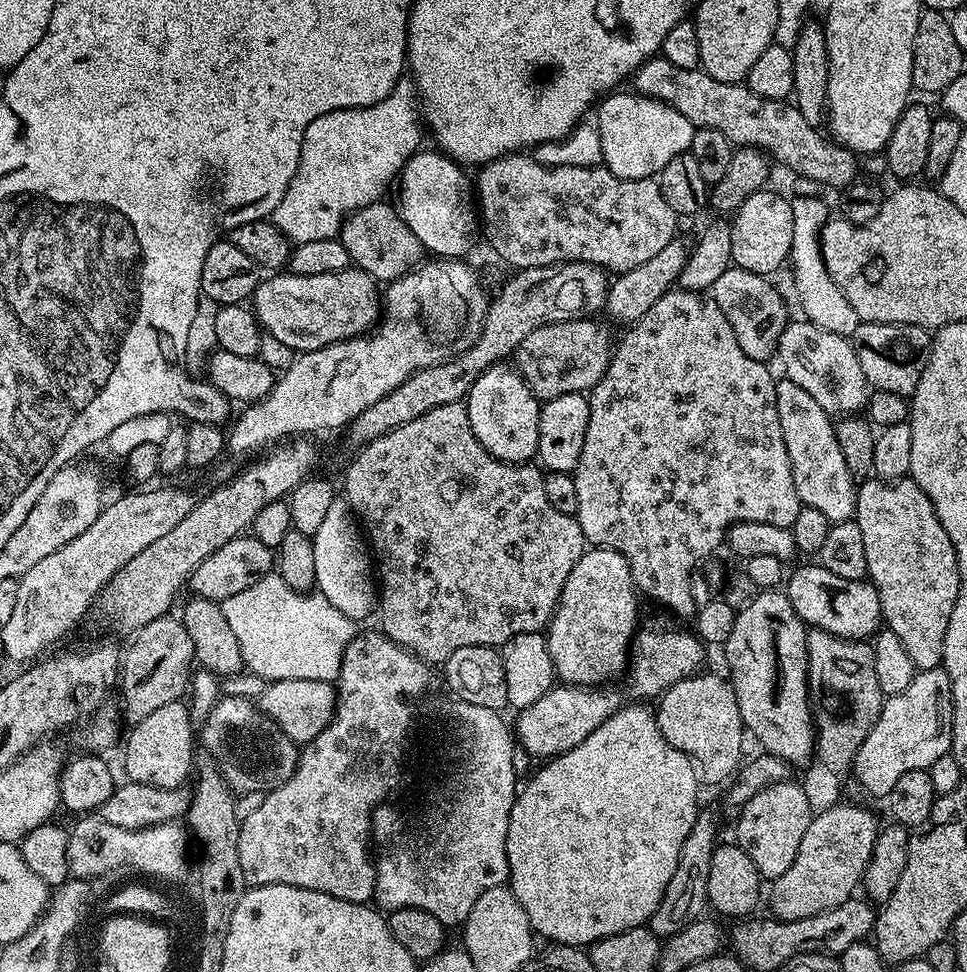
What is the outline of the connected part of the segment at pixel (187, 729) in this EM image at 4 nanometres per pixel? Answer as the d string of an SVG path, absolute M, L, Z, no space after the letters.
M183 699L166 702L142 722L131 725L132 733L123 741L124 772L133 784L145 784L155 788L180 788L183 780L192 772L192 723L194 717Z

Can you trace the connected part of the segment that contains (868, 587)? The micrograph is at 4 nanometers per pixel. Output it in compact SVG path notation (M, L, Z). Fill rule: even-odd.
M816 562L791 571L784 584L784 593L800 620L836 637L865 641L879 631L883 621L881 600L871 581L839 578Z

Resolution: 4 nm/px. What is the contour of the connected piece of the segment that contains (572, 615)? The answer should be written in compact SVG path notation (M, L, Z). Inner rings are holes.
M592 546L582 554L582 558L578 558L574 570L570 570L570 578L566 578L562 586L556 613L552 615L552 621L546 629L557 681L568 686L604 686L615 681L612 679L627 669L632 642L638 631L636 600L638 601L638 593L636 583L632 581L632 571L626 558L622 558L618 550Z

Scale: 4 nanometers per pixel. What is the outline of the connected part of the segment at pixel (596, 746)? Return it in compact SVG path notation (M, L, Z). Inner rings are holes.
M628 702L628 703L625 703L625 704L624 704L624 705L623 705L623 706L622 706L622 707L621 707L621 708L620 708L620 709L618 709L618 710L617 710L617 711L616 711L616 712L615 712L615 713L614 713L614 714L613 714L613 715L612 715L612 716L611 716L611 717L610 717L610 718L606 718L606 722L602 722L602 726L598 726L598 730L594 730L594 734L590 734L590 735L589 735L589 736L588 736L588 737L587 737L587 738L586 738L586 742L578 742L578 746L574 746L574 750L566 750L566 751L565 751L565 752L564 752L564 753L562 753L562 754L561 754L561 755L560 755L560 756L554 756L554 757L551 757L551 759L549 759L549 760L548 760L548 761L547 761L547 762L544 762L544 763L541 763L541 764L544 764L544 765L542 765L542 766L541 766L541 768L540 768L540 769L538 769L538 770L537 770L537 772L536 772L536 773L534 773L534 774L533 774L533 776L532 776L532 781L530 781L530 782L529 782L529 784L528 784L528 785L526 785L526 786L525 786L525 788L524 788L524 785L523 785L523 787L521 787L521 788L520 788L520 789L519 789L519 792L518 792L518 795L517 795L517 798L516 798L516 801L515 801L515 802L514 802L514 806L513 806L513 807L512 807L512 809L511 809L511 810L510 810L510 826L509 826L509 827L508 827L508 833L507 833L507 834L506 834L506 858L507 858L507 859L508 859L508 884L509 884L509 885L510 885L510 889L511 889L511 890L512 890L512 892L513 892L513 894L514 894L514 895L515 895L515 896L516 896L516 898L517 898L517 900L518 900L518 902L520 902L520 903L521 903L521 906L522 906L522 908L523 908L523 909L524 909L524 911L525 911L525 912L526 912L526 918L527 918L527 919L528 919L528 920L529 920L529 926L530 926L530 927L531 927L531 928L532 928L532 930L533 930L533 933L535 933L535 935L536 935L536 936L537 936L537 937L540 937L540 936L545 936L545 938L546 938L546 939L548 939L548 940L552 940L552 941L548 941L548 942L555 942L555 943L556 943L556 944L557 944L557 945L560 945L560 946L591 946L591 944L592 944L592 943L593 943L593 942L594 942L594 941L596 941L596 940L601 940L601 939L602 939L602 938L606 938L606 937L607 937L607 936L613 936L613 935L614 935L614 934L622 934L622 933L623 933L623 932L625 932L625 931L626 931L626 930L630 930L630 929L631 929L631 928L638 928L638 927L641 927L641 926L644 926L644 925L647 925L647 924L648 924L648 923L649 923L649 921L651 921L651 919L652 919L652 915L653 915L653 914L654 914L654 910L658 910L658 902L662 902L662 894L663 894L663 893L664 893L664 891L665 891L665 890L666 890L666 886L667 886L667 885L668 885L668 883L669 883L669 882L670 882L670 878L674 878L674 869L676 869L676 867L677 867L677 866L678 866L678 854L679 854L679 852L681 852L681 850L682 850L682 842L686 842L686 834L690 834L690 826L694 826L694 822L695 822L695 821L696 821L696 813L697 813L697 811L698 811L698 805L696 805L696 784L697 784L697 785L698 785L698 777L697 777L697 775L696 775L696 771L694 771L694 769L693 769L693 768L692 768L692 763L690 763L690 762L689 762L689 761L688 761L688 759L687 759L687 758L686 758L686 754L682 754L682 750L674 750L674 746L670 746L670 742L666 742L666 738L662 738L662 730L658 730L658 722L657 722L657 721L656 721L656 713L655 713L655 711L653 711L653 709L652 709L652 708L651 708L651 707L649 707L649 708L647 708L647 707L648 707L648 706L649 706L649 705L648 705L648 704L647 704L647 703L644 703L644 702Z

